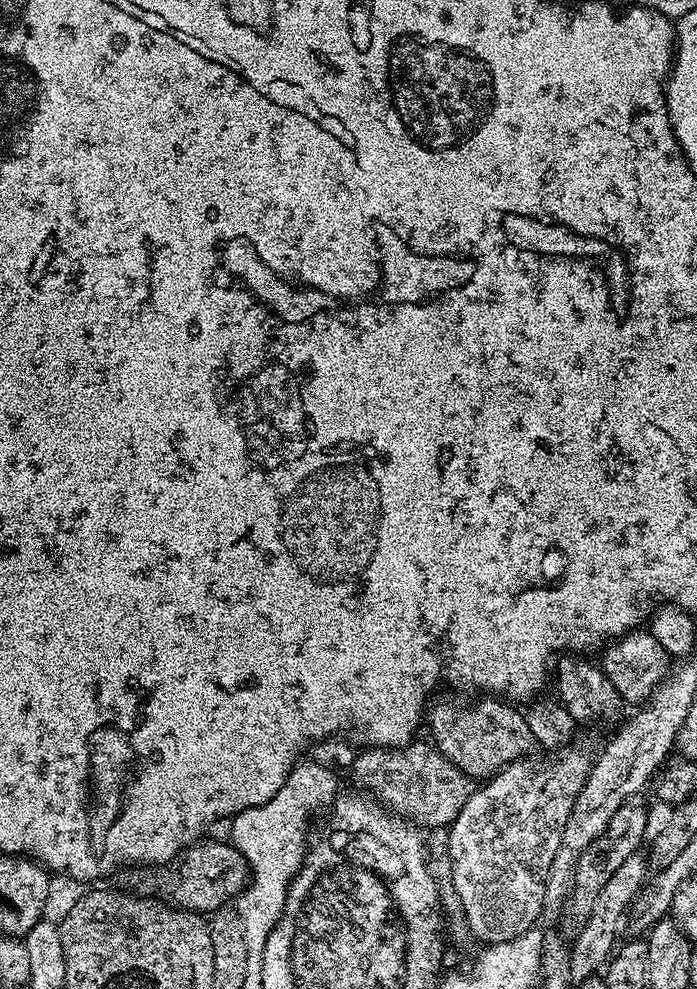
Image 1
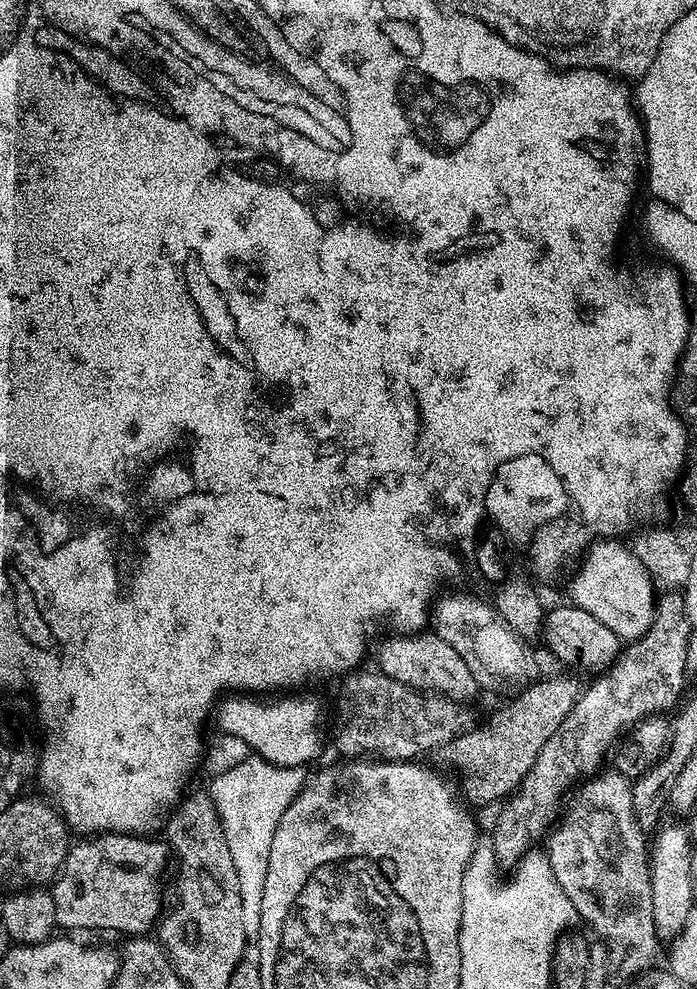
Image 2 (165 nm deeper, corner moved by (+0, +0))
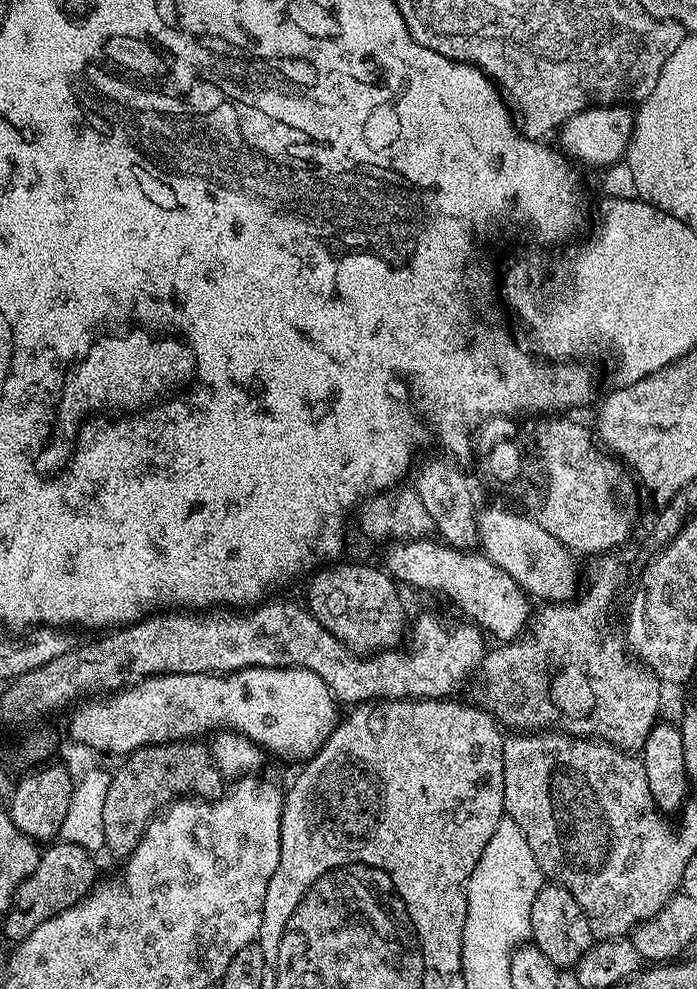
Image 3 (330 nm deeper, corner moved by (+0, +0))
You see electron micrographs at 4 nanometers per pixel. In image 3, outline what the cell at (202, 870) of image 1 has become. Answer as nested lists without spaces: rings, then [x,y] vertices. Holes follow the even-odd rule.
[[[63,842],[53,843],[41,851],[38,866],[20,884],[12,909],[3,917],[4,932],[12,942],[25,940],[35,928],[42,926],[42,922],[74,906],[91,892],[92,885],[98,880],[96,864],[92,860],[95,859],[82,846]]]

